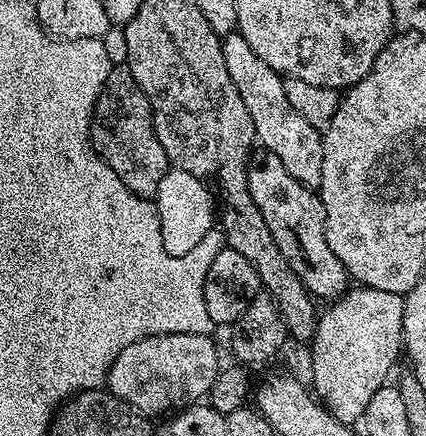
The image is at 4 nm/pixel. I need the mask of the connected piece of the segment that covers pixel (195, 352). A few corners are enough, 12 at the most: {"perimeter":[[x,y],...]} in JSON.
{"perimeter":[[156,334],[113,359],[107,389],[145,416],[200,403],[209,334]]}

